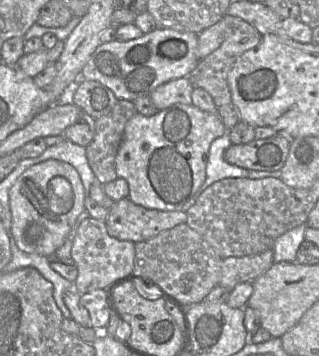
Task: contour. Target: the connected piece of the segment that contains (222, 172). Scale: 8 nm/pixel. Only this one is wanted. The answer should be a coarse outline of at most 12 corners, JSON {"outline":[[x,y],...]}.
{"outline":[[228,134],[211,143],[206,179],[200,194],[214,182],[245,178],[254,171],[226,162]]}

